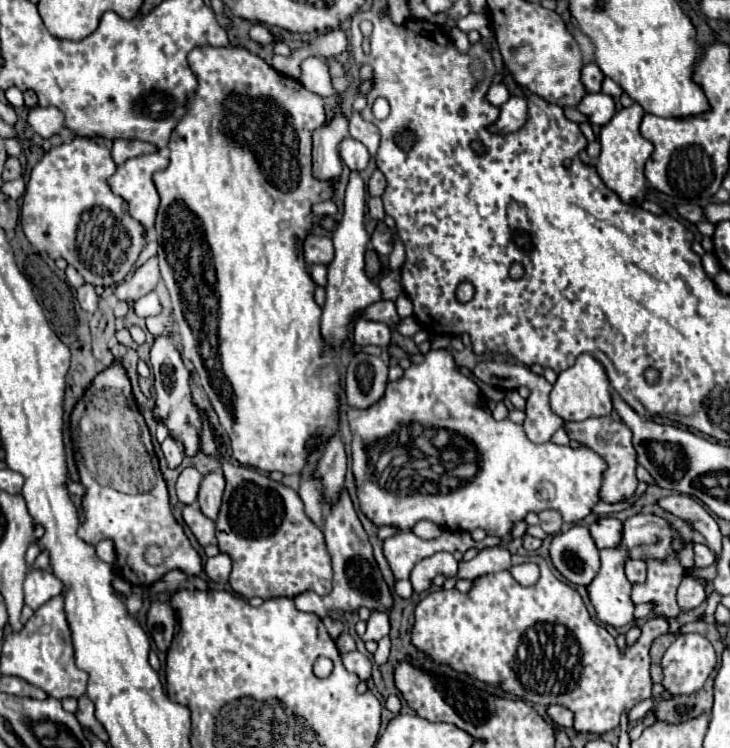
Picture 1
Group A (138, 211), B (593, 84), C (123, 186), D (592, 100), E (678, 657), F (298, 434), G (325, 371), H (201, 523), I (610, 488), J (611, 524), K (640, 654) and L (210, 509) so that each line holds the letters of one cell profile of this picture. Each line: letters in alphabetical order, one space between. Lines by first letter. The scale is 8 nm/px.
A C
B
D
E
F G
H
I
J
K
L

